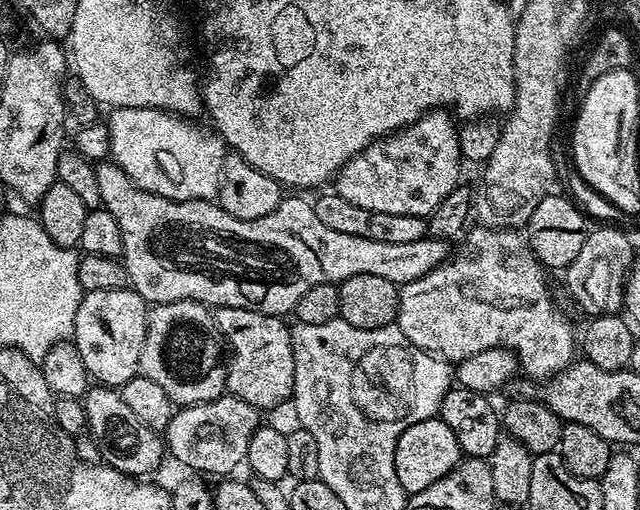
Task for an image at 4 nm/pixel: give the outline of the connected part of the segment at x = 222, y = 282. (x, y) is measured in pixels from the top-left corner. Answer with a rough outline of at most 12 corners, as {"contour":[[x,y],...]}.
{"contour":[[96,163],[148,305],[283,318],[313,286],[402,286],[448,241],[340,234],[291,194],[261,218]]}

